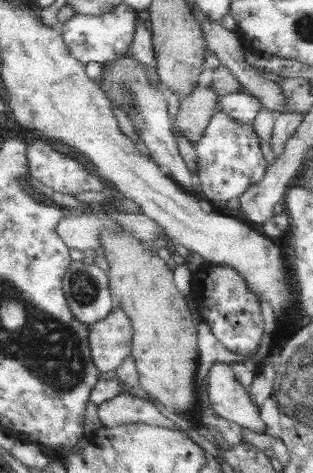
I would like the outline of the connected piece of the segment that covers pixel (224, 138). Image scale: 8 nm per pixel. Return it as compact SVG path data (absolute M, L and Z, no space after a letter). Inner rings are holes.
M219 110L212 114L203 137L193 144L197 155L194 175L206 205L238 198L250 185L263 179L266 162L259 140L250 123L238 123Z

